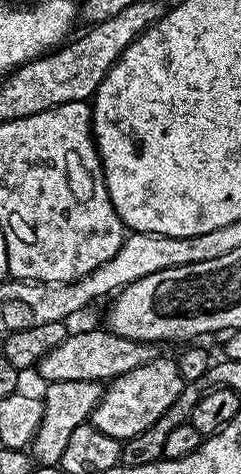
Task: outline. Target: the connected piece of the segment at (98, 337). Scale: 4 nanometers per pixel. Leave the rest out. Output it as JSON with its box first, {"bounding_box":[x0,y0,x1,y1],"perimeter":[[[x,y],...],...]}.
{"bounding_box":[37,329,156,384],"perimeter":[[[106,329],[79,331],[76,335],[75,332],[68,333],[65,341],[57,345],[57,349],[52,349],[50,353],[45,353],[45,357],[41,357],[37,374],[43,378],[44,384],[61,381],[93,381],[106,384],[125,373],[133,373],[133,369],[141,369],[141,365],[156,357],[156,344],[129,341],[129,337],[117,337],[117,333]]]}

